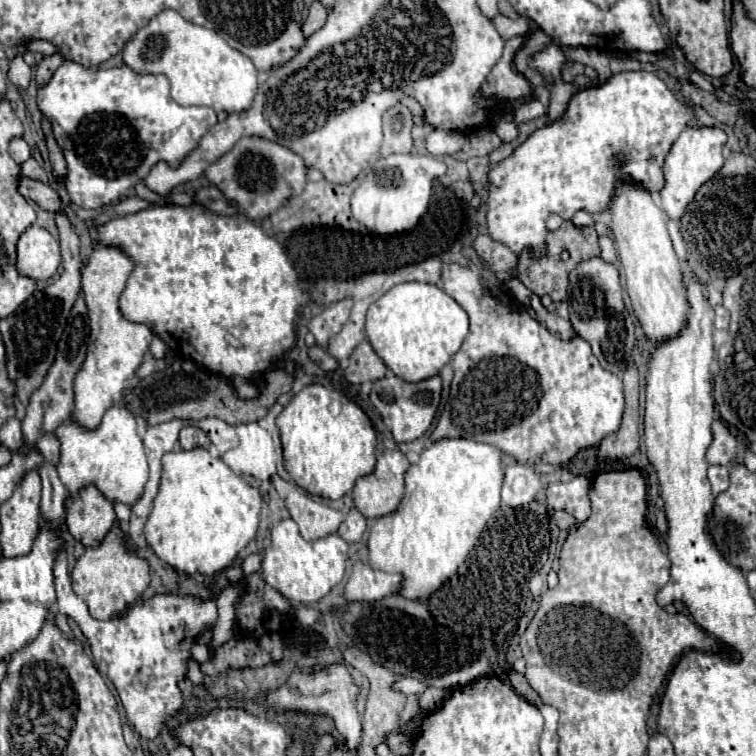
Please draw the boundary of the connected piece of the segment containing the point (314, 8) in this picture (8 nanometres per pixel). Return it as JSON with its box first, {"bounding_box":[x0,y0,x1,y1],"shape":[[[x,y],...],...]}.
{"bounding_box":[303,1,327,37],"shape":[[[313,1],[313,5],[311,5],[311,9],[309,9],[309,15],[307,15],[307,21],[303,23],[303,35],[305,37],[309,37],[309,35],[313,35],[317,29],[321,29],[323,27],[323,23],[325,23],[325,17],[327,17],[327,9],[319,3],[319,1]]]}

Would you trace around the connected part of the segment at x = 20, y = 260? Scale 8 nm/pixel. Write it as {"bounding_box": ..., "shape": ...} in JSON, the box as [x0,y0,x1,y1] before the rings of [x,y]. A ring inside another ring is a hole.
{"bounding_box":[17,225,61,279],"shape":[[[31,225],[17,243],[17,269],[33,279],[49,279],[61,265],[59,241],[43,227]]]}

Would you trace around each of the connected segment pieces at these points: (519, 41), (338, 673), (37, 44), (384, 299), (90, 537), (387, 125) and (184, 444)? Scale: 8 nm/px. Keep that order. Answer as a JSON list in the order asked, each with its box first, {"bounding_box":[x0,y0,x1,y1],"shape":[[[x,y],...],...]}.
[{"bounding_box":[483,37,533,101],"shape":[[[511,37],[509,41],[505,41],[503,57],[491,69],[483,85],[485,95],[499,95],[503,99],[519,99],[519,101],[529,101],[533,97],[531,83],[513,65],[515,51],[521,45],[523,45],[523,37]]]},{"bounding_box":[267,663,361,755],"shape":[[[329,663],[317,671],[305,673],[303,669],[293,669],[287,683],[275,689],[267,701],[273,711],[285,711],[285,709],[301,709],[307,713],[323,713],[335,721],[337,731],[343,735],[347,749],[357,755],[361,747],[361,717],[357,711],[357,697],[361,687],[355,683],[353,675],[343,663]]]},{"bounding_box":[27,41,59,55],"shape":[[[29,41],[27,49],[33,51],[33,53],[43,53],[43,55],[59,53],[59,47],[55,47],[53,43],[47,43],[47,41]]]},{"bounding_box":[367,283,469,383],"shape":[[[401,283],[381,295],[367,311],[367,337],[383,363],[401,379],[415,383],[429,379],[459,351],[469,333],[469,317],[465,309],[429,283]]]},{"bounding_box":[65,485,115,547],"shape":[[[95,485],[69,493],[65,511],[67,531],[85,547],[97,547],[115,519],[113,503]]]},{"bounding_box":[383,103,413,155],"shape":[[[397,103],[383,115],[383,155],[391,153],[411,153],[411,127],[413,117],[411,111]]]},{"bounding_box":[179,427,209,449],"shape":[[[183,427],[179,433],[179,445],[181,449],[195,449],[195,447],[209,447],[209,439],[207,435],[199,429],[199,427]]]}]

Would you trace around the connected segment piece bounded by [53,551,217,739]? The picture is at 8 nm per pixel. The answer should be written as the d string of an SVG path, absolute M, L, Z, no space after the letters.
M57 551L53 571L57 591L55 609L67 617L73 617L81 627L91 645L97 669L115 685L125 707L127 721L133 725L133 729L145 739L157 737L167 715L177 713L183 705L183 695L177 687L177 681L187 673L185 665L187 659L191 659L191 645L197 641L203 629L213 627L217 621L215 601L199 601L195 597L179 595L155 595L141 605L127 605L123 615L99 621L89 615L85 601L71 589L65 551Z

